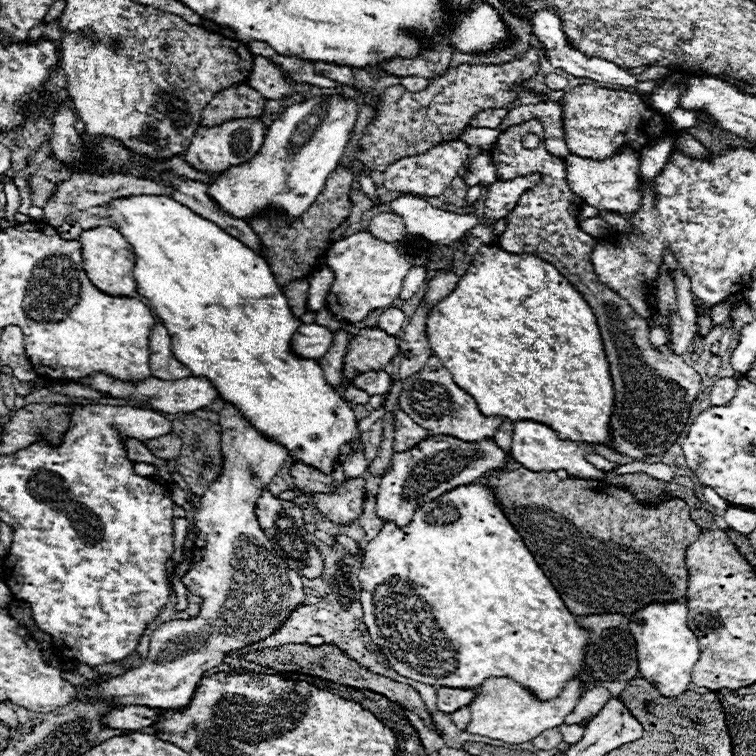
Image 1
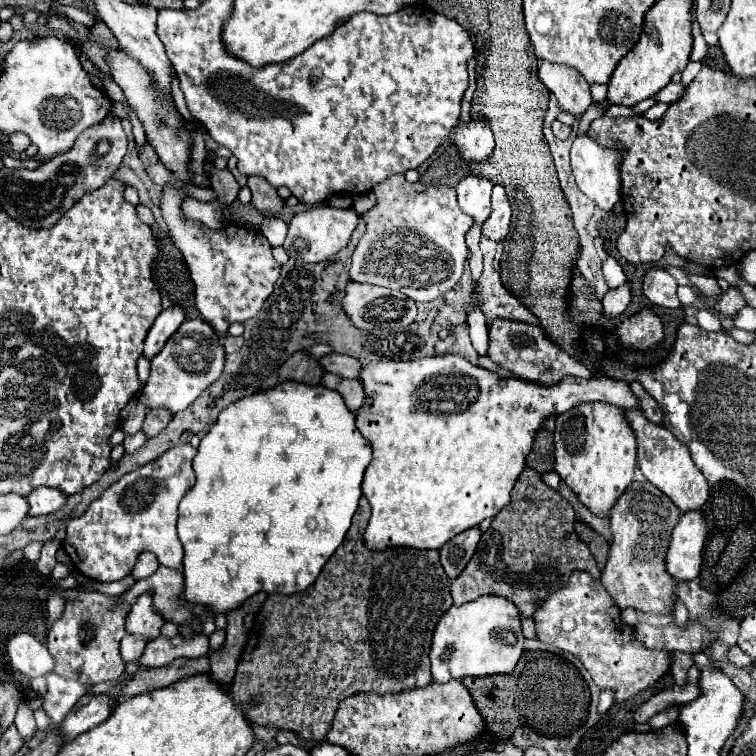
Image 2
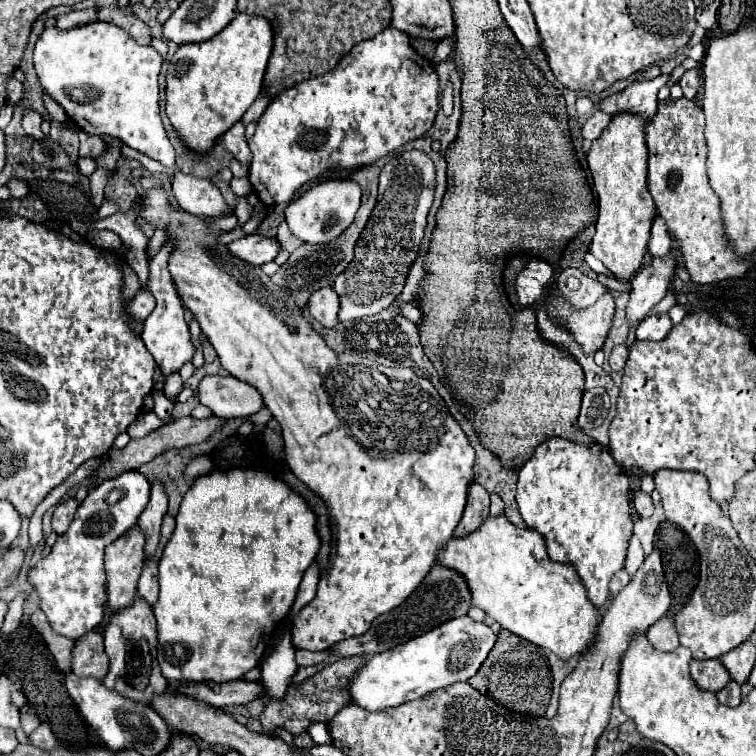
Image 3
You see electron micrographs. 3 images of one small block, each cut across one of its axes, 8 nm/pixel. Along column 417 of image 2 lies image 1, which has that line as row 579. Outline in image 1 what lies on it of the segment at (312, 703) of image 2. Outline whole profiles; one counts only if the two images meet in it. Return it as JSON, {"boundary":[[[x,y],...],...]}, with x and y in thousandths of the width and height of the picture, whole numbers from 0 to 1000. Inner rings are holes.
{"boundary":[[[685,619],[680,624],[648,622],[648,624],[640,627],[638,638],[653,648],[656,664],[664,669],[667,683],[680,696],[680,701],[688,706],[690,717],[696,720],[696,725],[706,735],[709,746],[720,754],[725,767],[741,783],[746,799],[751,799],[751,807],[757,812],[780,815],[780,812],[817,810],[817,812],[825,812],[825,815],[836,815],[841,807],[847,807],[847,804],[852,804],[852,802],[857,802],[862,796],[897,796],[897,794],[907,791],[907,783],[910,783],[910,751],[907,751],[907,743],[905,743],[905,730],[907,730],[907,725],[915,717],[921,717],[926,712],[929,698],[921,696],[921,690],[913,685],[910,669],[907,669],[907,664],[902,659],[884,659],[884,661],[876,661],[870,667],[849,667],[849,664],[844,664],[839,659],[836,651],[823,648],[817,643],[807,643],[802,635],[772,635],[772,632],[746,632],[746,635],[741,635],[735,630],[735,624],[701,624],[696,619]]]}

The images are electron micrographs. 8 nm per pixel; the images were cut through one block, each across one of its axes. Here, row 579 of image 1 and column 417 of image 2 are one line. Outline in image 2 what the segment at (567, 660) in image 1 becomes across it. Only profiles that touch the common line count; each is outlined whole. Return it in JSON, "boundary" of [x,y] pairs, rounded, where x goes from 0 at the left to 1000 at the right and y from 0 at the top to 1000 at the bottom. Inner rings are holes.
{"boundary":[[[587,468],[587,471],[571,471],[571,474],[550,474],[550,476],[537,476],[534,479],[500,479],[500,481],[481,481],[479,487],[479,497],[476,503],[481,505],[484,513],[484,534],[479,537],[479,545],[471,545],[471,563],[479,571],[479,577],[484,577],[492,585],[495,593],[495,606],[489,611],[489,616],[484,619],[480,638],[479,653],[487,659],[489,669],[492,669],[492,683],[487,690],[487,698],[481,704],[481,714],[487,725],[513,725],[513,722],[542,722],[542,725],[585,725],[595,712],[601,712],[603,706],[632,696],[640,685],[653,685],[656,677],[661,677],[669,667],[675,667],[675,651],[688,630],[688,624],[696,616],[696,606],[704,598],[704,587],[706,587],[706,577],[712,574],[712,569],[720,563],[720,558],[730,550],[738,550],[749,542],[754,542],[759,534],[770,532],[770,529],[796,529],[796,532],[807,532],[823,542],[844,542],[844,524],[833,516],[833,505],[812,500],[799,495],[796,489],[786,489],[783,500],[765,500],[765,497],[746,497],[738,508],[706,508],[706,505],[696,505],[696,503],[685,503],[685,500],[664,500],[656,492],[638,487],[638,484],[627,484],[624,479],[614,476],[611,471],[601,471],[601,468]]]}

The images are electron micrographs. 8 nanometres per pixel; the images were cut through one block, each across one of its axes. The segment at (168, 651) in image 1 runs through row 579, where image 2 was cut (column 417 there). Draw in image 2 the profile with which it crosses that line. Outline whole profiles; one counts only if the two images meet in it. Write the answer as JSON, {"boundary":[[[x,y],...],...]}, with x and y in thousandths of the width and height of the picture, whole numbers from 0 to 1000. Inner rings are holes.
{"boundary":[[[532,230],[516,233],[513,238],[497,243],[492,254],[497,257],[497,272],[479,283],[479,291],[484,294],[484,307],[466,336],[463,368],[468,373],[487,373],[529,384],[550,399],[569,399],[593,386],[611,365],[614,344],[619,339],[614,312],[627,299],[627,288],[616,286],[606,275],[603,254],[593,246],[566,246],[558,241],[540,243]]]}

